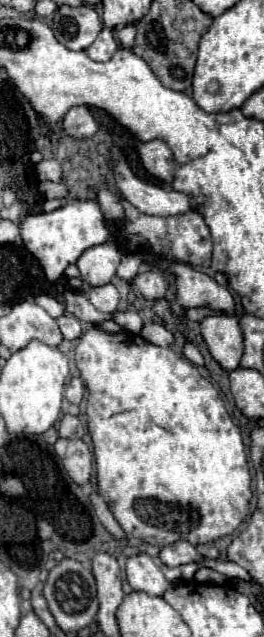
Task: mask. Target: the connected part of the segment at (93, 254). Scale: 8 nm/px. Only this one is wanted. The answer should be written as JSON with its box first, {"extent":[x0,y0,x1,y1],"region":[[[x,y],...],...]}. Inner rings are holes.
{"extent":[76,242,122,286],"region":[[[110,242],[86,250],[80,256],[80,260],[76,262],[76,266],[80,270],[80,278],[84,282],[88,282],[90,286],[108,284],[112,280],[112,276],[116,274],[120,256],[122,256],[122,252],[118,250],[118,246],[114,246]]]}

